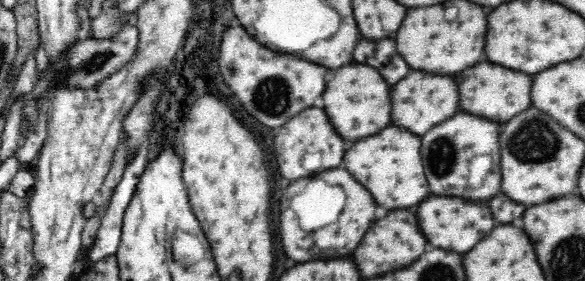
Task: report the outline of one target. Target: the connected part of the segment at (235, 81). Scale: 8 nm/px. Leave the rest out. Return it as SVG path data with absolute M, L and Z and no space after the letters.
M239 25L228 28L224 34L220 48L220 70L226 84L252 116L256 116L266 126L282 126L300 110L310 108L316 104L316 100L320 100L326 90L324 78L330 69L320 63L302 59L301 56L274 52L270 45Z

